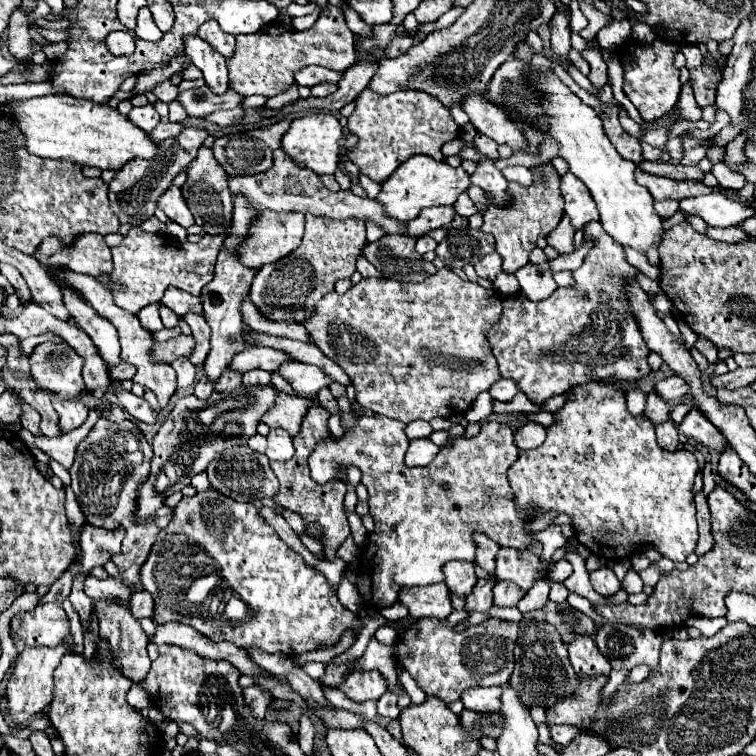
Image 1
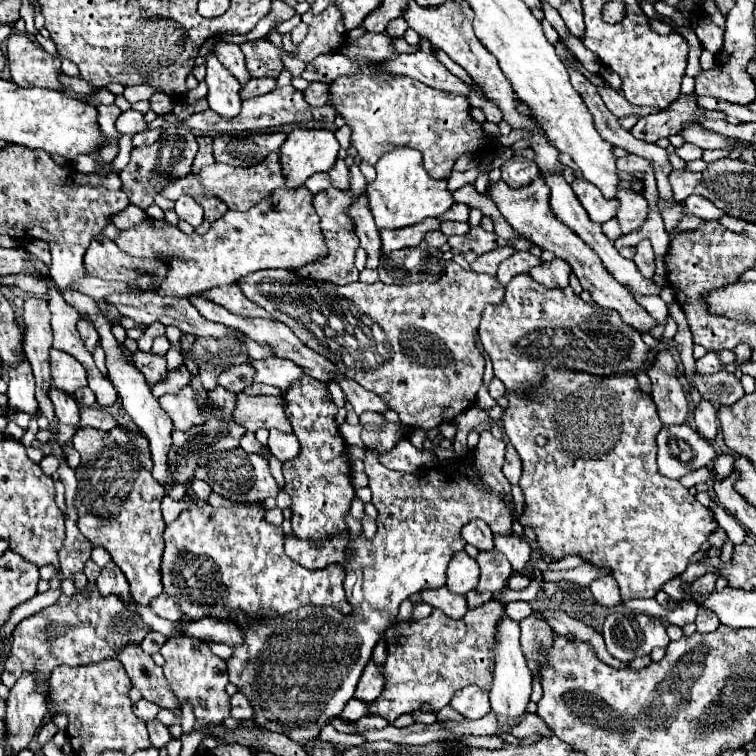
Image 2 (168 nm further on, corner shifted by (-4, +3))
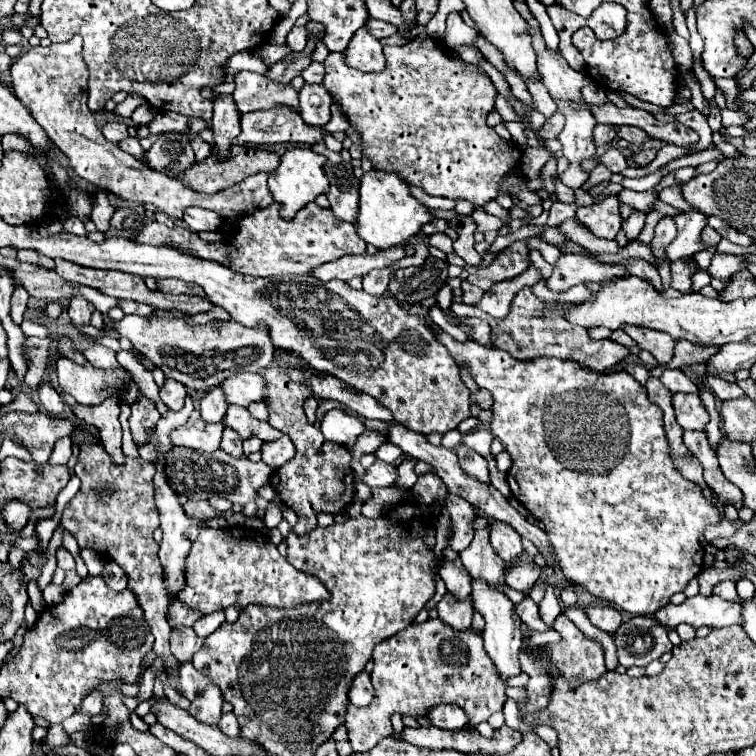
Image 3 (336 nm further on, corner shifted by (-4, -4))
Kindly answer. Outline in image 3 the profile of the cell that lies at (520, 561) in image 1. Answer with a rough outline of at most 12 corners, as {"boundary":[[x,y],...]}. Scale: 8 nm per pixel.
{"boundary":[[494,521],[490,543],[508,563],[524,557],[520,535],[506,523]]}

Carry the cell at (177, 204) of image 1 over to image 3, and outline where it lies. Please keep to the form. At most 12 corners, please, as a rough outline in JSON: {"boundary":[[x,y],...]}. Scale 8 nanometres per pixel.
{"boundary":[[188,207],[182,217],[194,233],[216,231],[222,217],[208,209]]}

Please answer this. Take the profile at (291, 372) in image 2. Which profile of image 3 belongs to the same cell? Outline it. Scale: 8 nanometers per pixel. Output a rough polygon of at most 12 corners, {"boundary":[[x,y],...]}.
{"boundary":[[238,373],[222,381],[228,403],[248,407],[264,399],[260,373]]}

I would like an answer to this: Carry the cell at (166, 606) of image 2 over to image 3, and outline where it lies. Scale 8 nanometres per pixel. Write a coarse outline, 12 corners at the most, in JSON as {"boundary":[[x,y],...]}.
{"boundary":[[174,599],[168,605],[166,619],[170,627],[192,627],[200,613]]}

